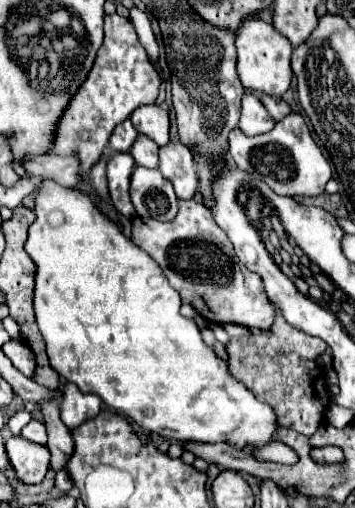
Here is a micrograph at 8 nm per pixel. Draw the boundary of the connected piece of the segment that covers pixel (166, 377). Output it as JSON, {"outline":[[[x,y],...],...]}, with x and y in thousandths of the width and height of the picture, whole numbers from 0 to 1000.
{"outline":[[[127,354],[99,374],[99,409],[93,409],[93,417],[99,417],[104,429],[82,449],[82,469],[76,469],[70,492],[76,492],[76,500],[87,504],[87,512],[99,516],[99,528],[104,528],[99,531],[99,579],[93,579],[99,622],[104,622],[110,650],[115,650],[127,673],[132,673],[138,713],[166,732],[172,744],[183,744],[189,752],[217,756],[223,768],[234,768],[234,772],[279,776],[285,787],[307,803],[363,819],[403,846],[425,846],[425,850],[442,850],[454,858],[493,862],[493,866],[510,866],[510,870],[577,870],[577,874],[639,870],[639,874],[651,874],[662,882],[685,882],[690,874],[713,874],[713,878],[724,878],[718,882],[718,898],[730,906],[763,906],[763,909],[786,909],[786,913],[831,913],[837,909],[837,894],[814,878],[803,878],[797,870],[763,870],[763,858],[780,846],[775,815],[769,815],[763,799],[730,791],[679,752],[651,744],[651,736],[639,728],[639,717],[623,705],[611,705],[611,697],[566,669],[566,650],[555,646],[549,630],[510,622],[510,614],[504,614],[510,587],[504,587],[499,571],[482,567],[482,559],[470,555],[459,531],[437,520],[437,512],[414,496],[403,496],[392,484],[380,484],[369,472],[358,472],[346,465],[335,445],[318,433],[307,433],[268,406],[268,398],[262,398],[262,390],[251,382],[239,382],[239,378],[228,378],[217,370],[177,370],[149,354]]]}

